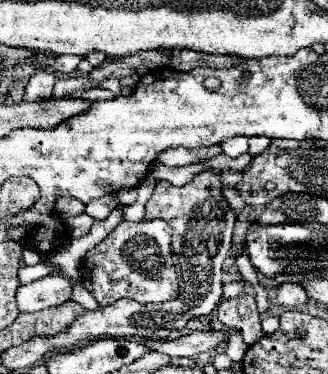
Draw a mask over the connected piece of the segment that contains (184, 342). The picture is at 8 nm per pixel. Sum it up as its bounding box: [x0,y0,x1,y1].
[147,330,229,356]

